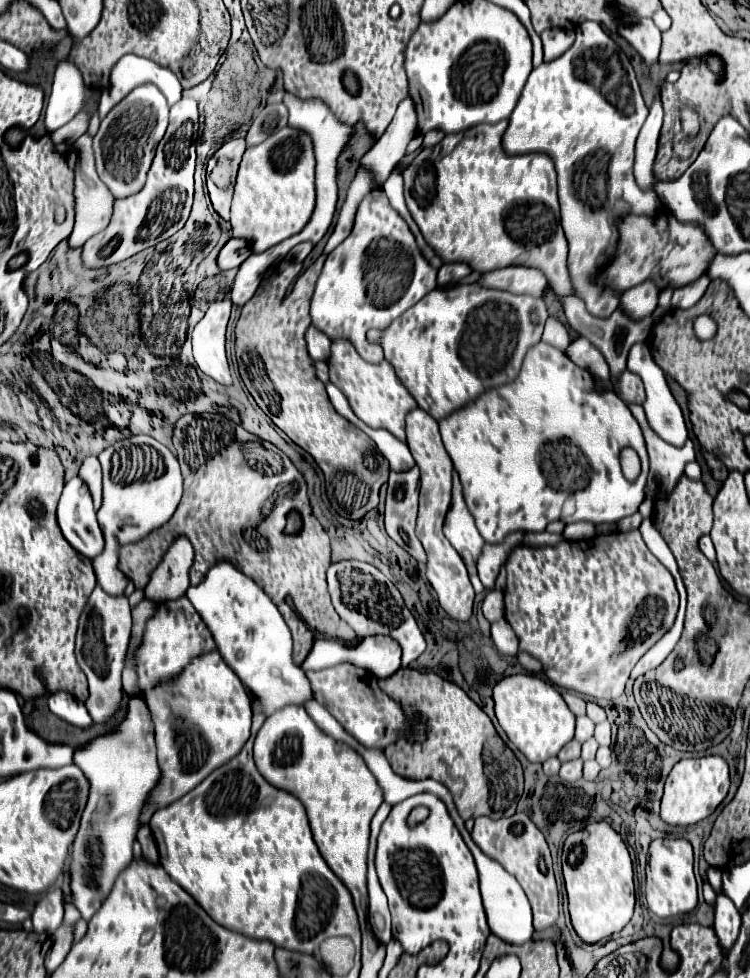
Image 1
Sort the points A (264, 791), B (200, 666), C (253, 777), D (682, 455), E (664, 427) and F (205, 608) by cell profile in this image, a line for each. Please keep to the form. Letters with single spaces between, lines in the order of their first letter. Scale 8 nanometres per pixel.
A C
B
D
E
F

